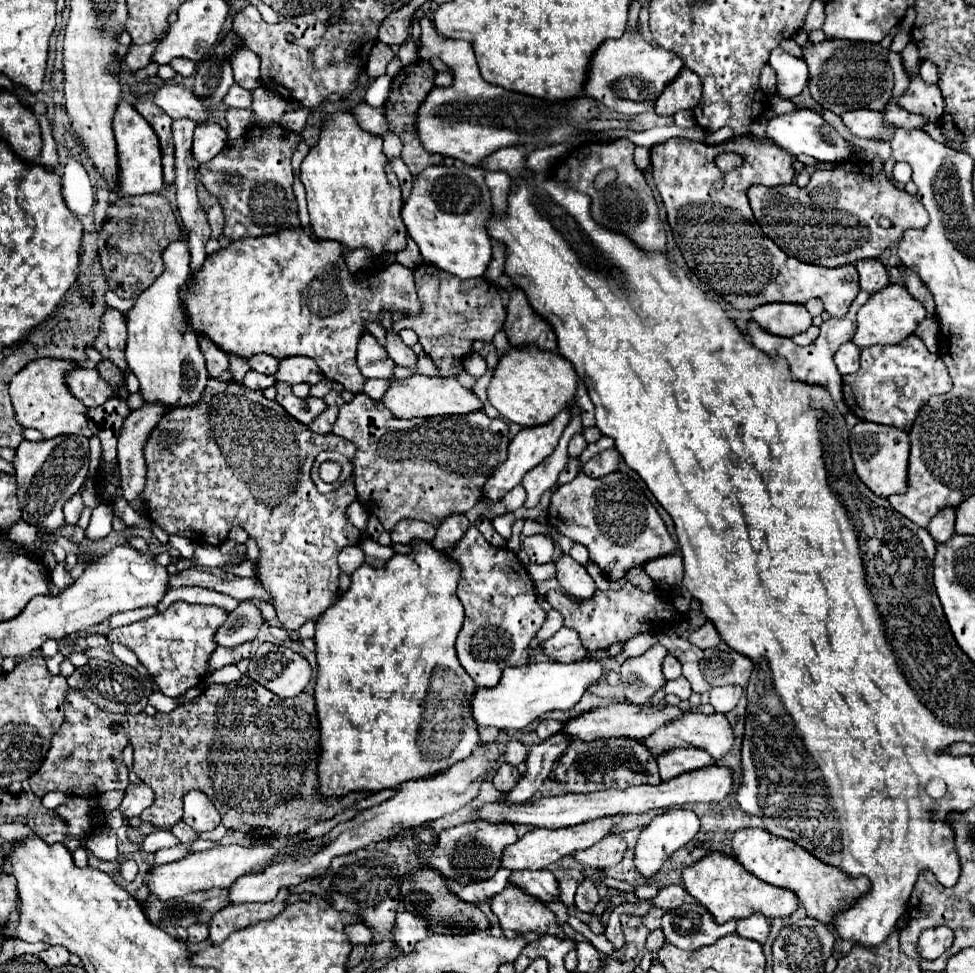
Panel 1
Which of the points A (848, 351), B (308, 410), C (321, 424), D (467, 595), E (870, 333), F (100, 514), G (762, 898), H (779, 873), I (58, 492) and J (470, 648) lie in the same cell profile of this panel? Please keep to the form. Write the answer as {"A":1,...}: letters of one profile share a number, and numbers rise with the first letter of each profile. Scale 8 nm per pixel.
{"A":1,"B":2,"C":3,"D":4,"E":5,"F":6,"G":7,"H":8,"I":9,"J":4}

